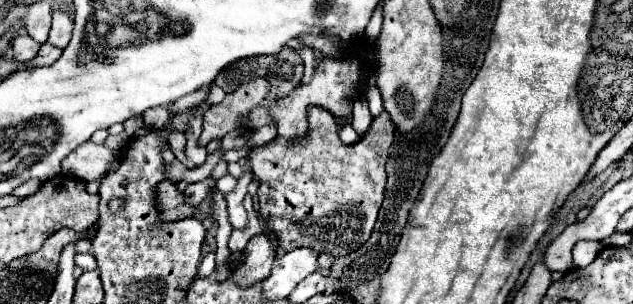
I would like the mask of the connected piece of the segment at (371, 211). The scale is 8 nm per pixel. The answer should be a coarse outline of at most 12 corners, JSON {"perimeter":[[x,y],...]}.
{"perimeter":[[309,109],[311,139],[249,155],[279,251],[349,255],[384,200],[395,127],[355,144]]}

